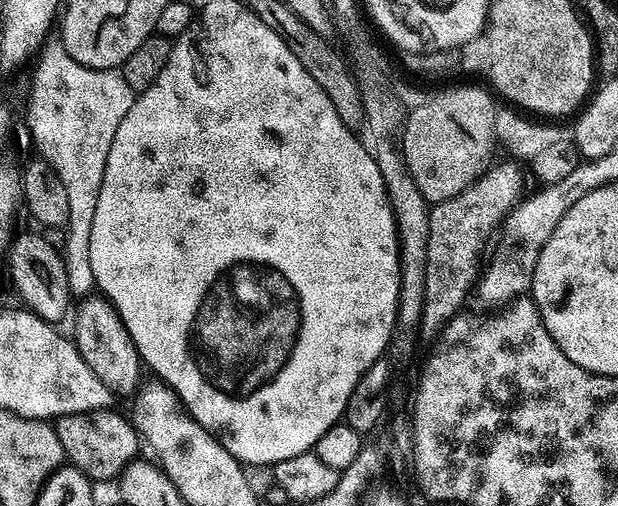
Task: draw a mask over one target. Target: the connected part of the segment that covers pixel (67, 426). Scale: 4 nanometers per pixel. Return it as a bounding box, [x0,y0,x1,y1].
[54,408,142,482]

